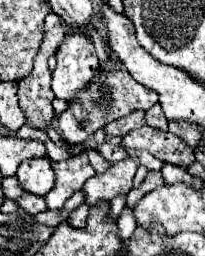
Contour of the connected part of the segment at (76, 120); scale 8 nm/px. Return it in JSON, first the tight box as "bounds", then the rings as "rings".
{"bounds":[58,51,158,147],"rings":[[[110,51],[110,59],[114,61],[116,71],[106,71],[100,67],[96,81],[92,81],[92,85],[88,85],[88,89],[84,89],[84,93],[80,93],[80,97],[76,97],[76,101],[70,101],[68,109],[58,117],[64,141],[70,147],[84,143],[90,135],[94,135],[98,129],[102,129],[104,123],[110,123],[124,115],[130,115],[132,111],[138,111],[138,109],[150,109],[158,101],[156,93],[152,93],[150,89],[136,83],[124,71],[124,65],[118,61],[118,57],[112,51]]]}

